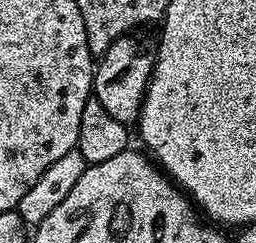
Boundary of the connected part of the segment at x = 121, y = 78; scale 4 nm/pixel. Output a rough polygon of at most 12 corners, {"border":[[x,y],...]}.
{"border":[[116,38],[97,57],[93,99],[116,122],[137,121],[155,41]]}

